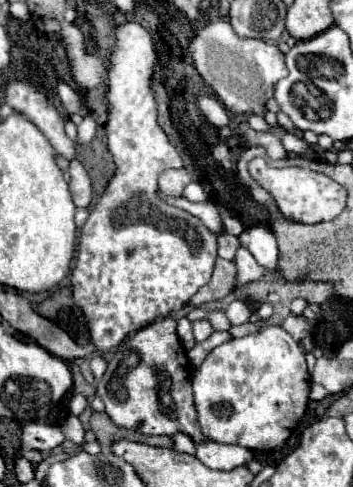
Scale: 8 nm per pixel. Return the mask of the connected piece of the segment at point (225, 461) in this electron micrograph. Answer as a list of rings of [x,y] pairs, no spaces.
[[[206,441],[196,445],[196,457],[210,469],[220,469],[220,471],[232,471],[234,467],[248,465],[254,455],[238,445],[224,445],[216,441]]]

